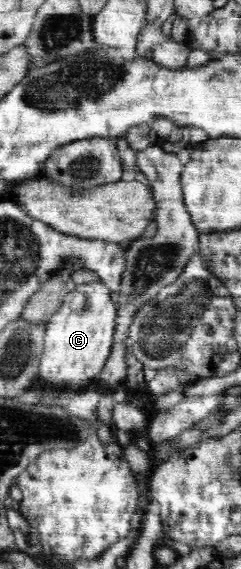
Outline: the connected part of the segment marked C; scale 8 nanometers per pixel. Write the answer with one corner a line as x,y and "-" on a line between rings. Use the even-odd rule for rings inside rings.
100,279
77,285
50,318
42,338
39,379
53,387
84,387
95,381
111,357
118,333
118,303

